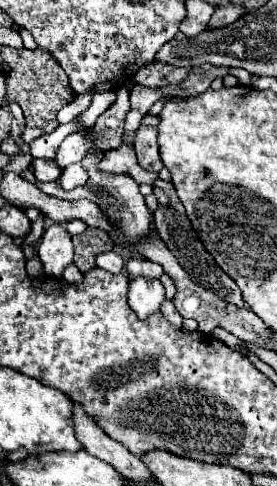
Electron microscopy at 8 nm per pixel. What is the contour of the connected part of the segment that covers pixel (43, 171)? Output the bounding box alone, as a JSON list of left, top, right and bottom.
[34,160,58,182]

